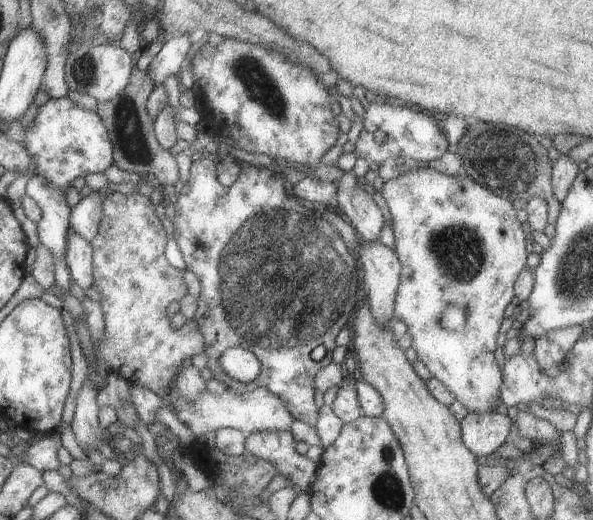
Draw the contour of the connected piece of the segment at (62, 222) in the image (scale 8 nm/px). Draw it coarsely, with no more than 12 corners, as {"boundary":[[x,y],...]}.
{"boundary":[[47,178],[28,180],[26,194],[41,208],[40,242],[55,258],[55,280],[71,292],[65,264],[70,208]]}

